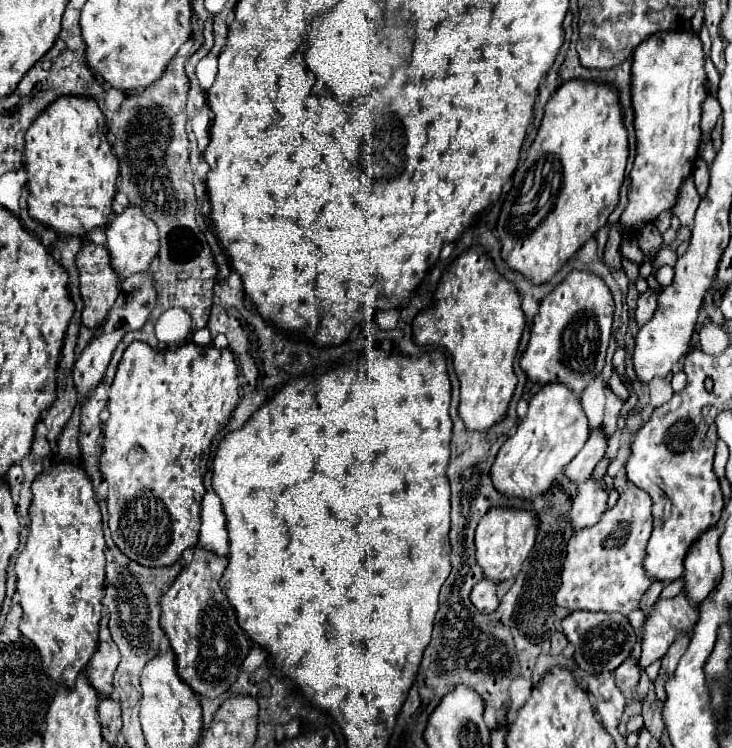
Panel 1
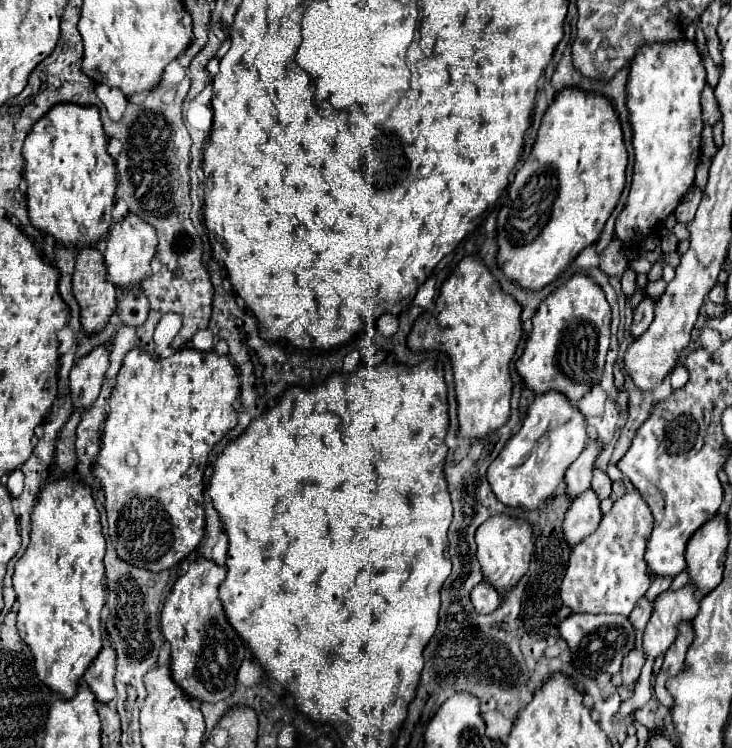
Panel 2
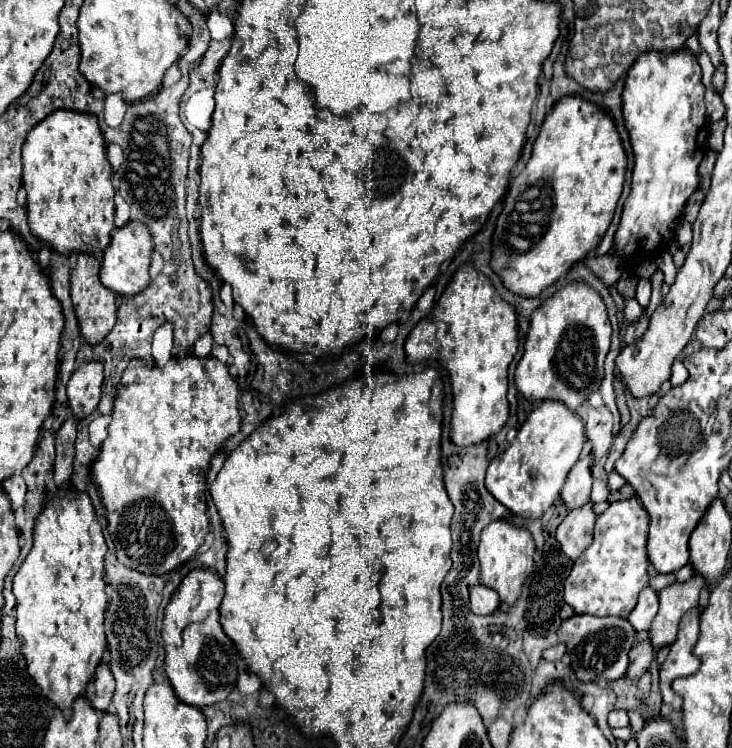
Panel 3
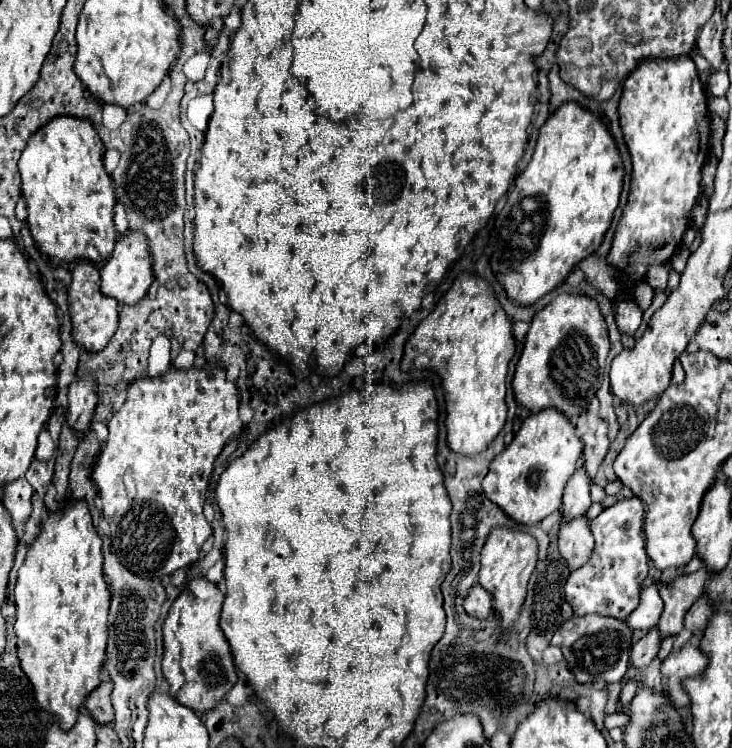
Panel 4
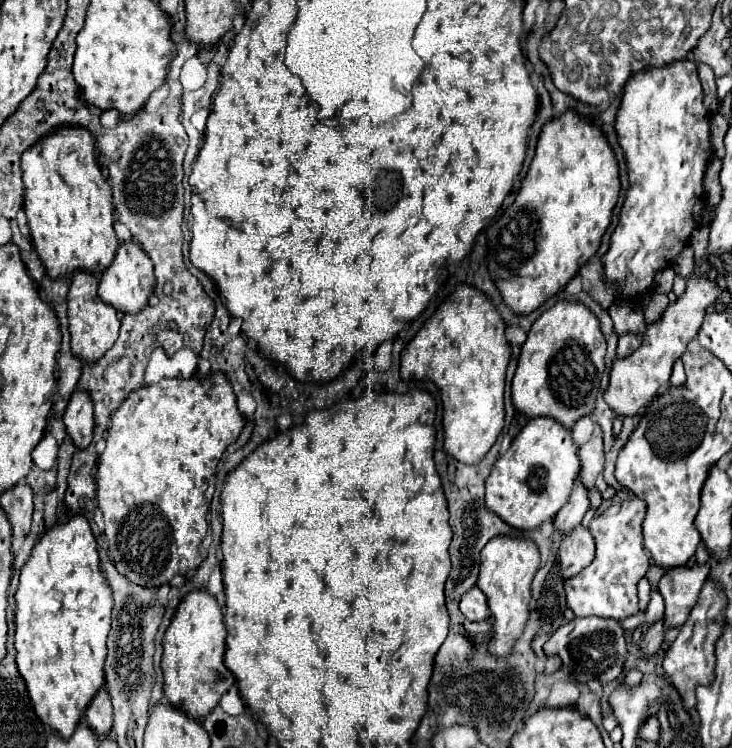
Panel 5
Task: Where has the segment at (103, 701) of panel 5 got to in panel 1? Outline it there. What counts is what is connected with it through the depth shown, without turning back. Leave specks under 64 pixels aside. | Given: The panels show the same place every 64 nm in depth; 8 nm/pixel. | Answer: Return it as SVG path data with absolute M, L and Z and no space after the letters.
M102 618L98 630L98 648L86 670L90 684L98 690L100 696L112 694L112 676L118 668L118 662L120 662L120 652L110 636L108 618Z

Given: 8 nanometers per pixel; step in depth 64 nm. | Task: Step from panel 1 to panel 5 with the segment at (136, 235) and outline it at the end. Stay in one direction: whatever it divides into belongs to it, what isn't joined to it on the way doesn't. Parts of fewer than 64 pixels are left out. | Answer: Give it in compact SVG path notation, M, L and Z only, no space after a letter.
M128 240L118 246L112 264L104 270L102 280L100 280L100 288L98 288L98 296L106 304L112 304L120 312L136 314L148 302L148 294L154 290L154 284L156 284L156 278L154 278L152 260L144 252L144 248L138 246L136 240Z

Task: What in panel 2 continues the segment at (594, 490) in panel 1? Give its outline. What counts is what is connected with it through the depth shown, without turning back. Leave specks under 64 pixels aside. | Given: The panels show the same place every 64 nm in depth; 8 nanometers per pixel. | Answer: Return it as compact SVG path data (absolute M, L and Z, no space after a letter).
M590 488L576 496L566 512L564 518L564 536L570 546L574 546L578 540L590 536L594 528L598 528L602 520L602 510L600 510L600 498L598 494Z

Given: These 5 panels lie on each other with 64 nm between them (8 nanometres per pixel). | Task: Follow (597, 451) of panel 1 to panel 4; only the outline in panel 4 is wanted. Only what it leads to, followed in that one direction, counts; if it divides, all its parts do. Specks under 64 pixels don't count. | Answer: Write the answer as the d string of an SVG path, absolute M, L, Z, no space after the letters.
M584 466L576 468L574 476L568 480L564 488L564 498L562 498L562 514L564 520L578 518L578 514L584 514L590 508L590 478Z

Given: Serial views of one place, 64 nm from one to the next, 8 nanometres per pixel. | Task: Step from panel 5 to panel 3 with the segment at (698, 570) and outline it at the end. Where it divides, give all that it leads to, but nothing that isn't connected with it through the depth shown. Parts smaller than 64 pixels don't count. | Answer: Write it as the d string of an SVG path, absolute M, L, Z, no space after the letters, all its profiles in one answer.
M692 576L688 582L664 588L658 592L660 610L652 620L652 626L648 630L648 638L652 642L654 652L658 652L664 646L670 646L676 640L678 622L680 618L690 610L698 606L698 594L704 586L704 580L700 576Z

